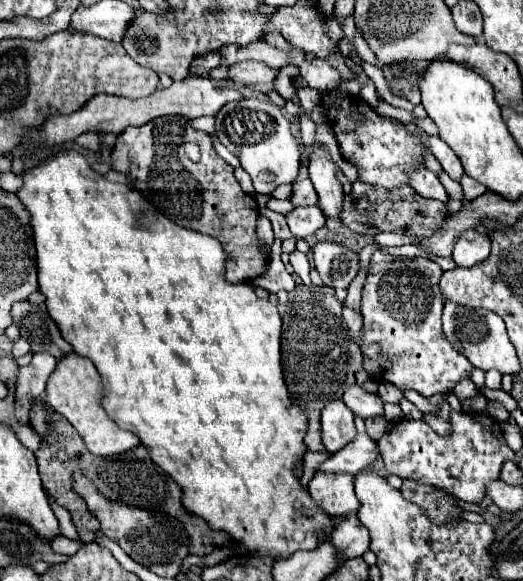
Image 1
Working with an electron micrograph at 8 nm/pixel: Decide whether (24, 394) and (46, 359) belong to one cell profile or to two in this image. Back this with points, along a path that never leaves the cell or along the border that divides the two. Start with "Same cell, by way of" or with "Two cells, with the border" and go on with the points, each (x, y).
Same cell, by way of (24, 393)

